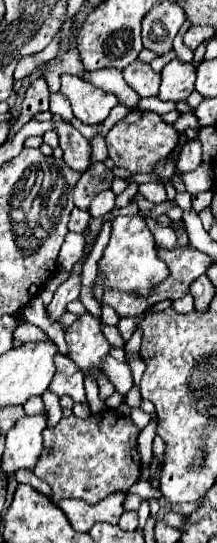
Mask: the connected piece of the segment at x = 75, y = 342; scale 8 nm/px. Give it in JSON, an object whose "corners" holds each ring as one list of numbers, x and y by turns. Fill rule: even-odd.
{"corners":[[85,313,85,315,79,315,79,321,75,321,67,331,65,331,65,341,67,341,67,347,69,347,69,357,79,365,79,369,83,373,87,373,89,369,95,369,95,377,101,373,101,359,109,353,109,343,107,339,103,337,101,333,101,323,99,319,95,319,91,313]]}

